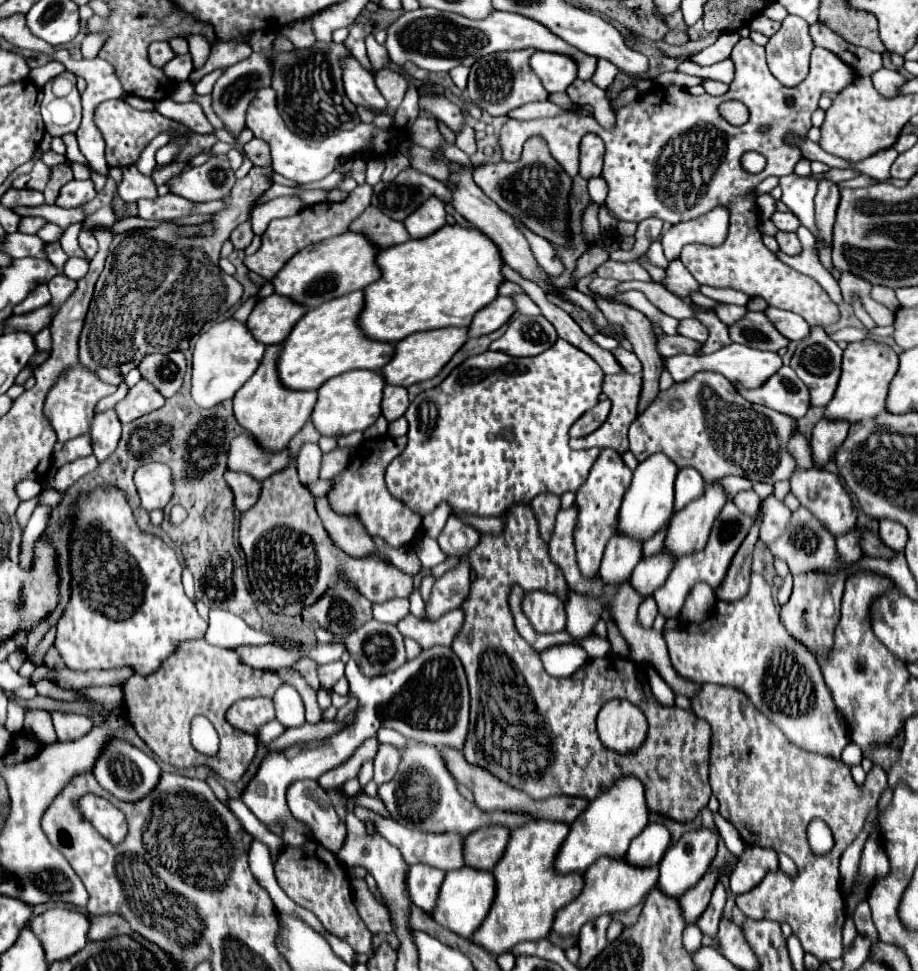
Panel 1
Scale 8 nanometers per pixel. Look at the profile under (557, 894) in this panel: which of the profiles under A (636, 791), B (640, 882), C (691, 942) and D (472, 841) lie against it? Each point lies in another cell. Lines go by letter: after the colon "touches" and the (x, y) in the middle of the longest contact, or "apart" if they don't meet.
A: touches (556, 854)
B: touches (567, 903)
C: apart
D: touches (503, 851)

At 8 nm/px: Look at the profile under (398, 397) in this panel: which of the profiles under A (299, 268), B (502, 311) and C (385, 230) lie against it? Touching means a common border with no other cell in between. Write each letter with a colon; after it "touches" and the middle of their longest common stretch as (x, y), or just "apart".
A: apart
B: apart
C: apart

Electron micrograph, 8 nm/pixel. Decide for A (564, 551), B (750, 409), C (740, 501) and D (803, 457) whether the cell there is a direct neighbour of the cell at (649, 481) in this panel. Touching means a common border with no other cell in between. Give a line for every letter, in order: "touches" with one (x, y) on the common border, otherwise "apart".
A: apart
B: touches (664, 455)
C: apart
D: apart

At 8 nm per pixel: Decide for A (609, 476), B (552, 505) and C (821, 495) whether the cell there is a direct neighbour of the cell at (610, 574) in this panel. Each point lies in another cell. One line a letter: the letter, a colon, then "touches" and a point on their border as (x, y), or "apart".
A: touches (602, 554)
B: apart
C: apart

